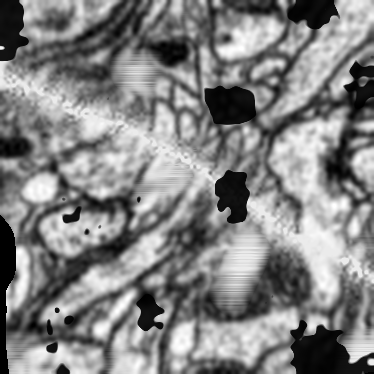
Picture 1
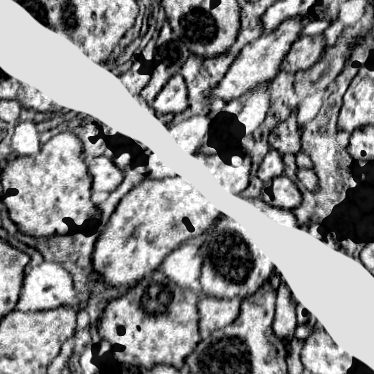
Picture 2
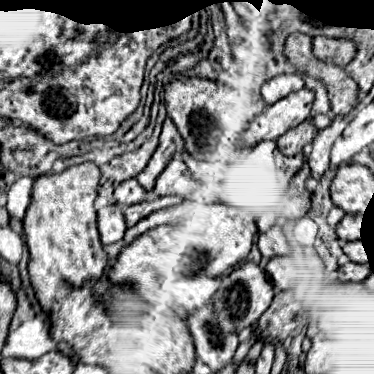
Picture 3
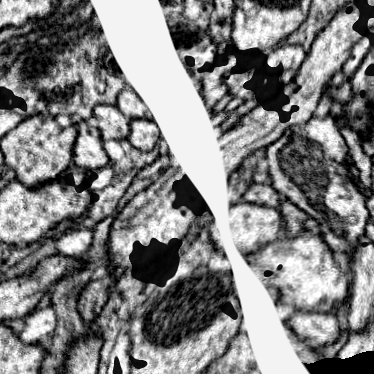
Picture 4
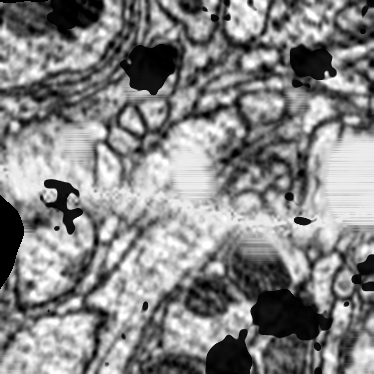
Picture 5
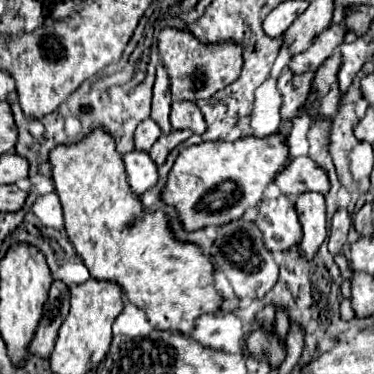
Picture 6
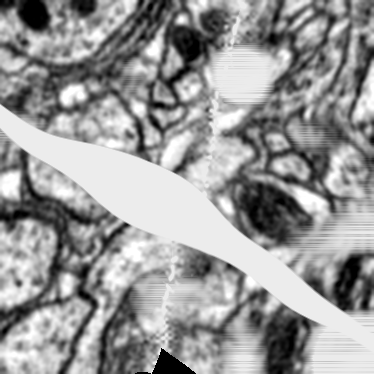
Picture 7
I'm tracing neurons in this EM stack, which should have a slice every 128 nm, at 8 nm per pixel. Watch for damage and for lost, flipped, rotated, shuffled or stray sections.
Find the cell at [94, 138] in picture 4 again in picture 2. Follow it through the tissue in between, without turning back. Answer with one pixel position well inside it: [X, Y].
[107, 178]

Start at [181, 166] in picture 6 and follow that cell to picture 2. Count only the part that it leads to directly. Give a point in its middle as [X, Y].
[156, 216]

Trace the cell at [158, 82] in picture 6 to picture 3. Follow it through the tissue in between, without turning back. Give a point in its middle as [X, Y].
[170, 142]

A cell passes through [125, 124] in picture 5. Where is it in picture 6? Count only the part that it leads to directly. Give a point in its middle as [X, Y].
[149, 131]

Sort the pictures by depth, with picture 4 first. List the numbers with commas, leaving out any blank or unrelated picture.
4, 1, 5, 7, 2, 3, 6

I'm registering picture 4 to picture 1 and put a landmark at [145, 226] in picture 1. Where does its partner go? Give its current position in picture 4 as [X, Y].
[101, 213]

